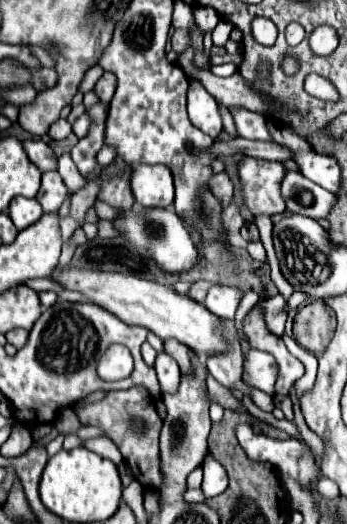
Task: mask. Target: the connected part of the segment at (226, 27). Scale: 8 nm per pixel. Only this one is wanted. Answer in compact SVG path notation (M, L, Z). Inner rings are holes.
M220 20L214 31L212 32L212 41L214 45L225 47L229 35L234 28L231 23L227 21Z

